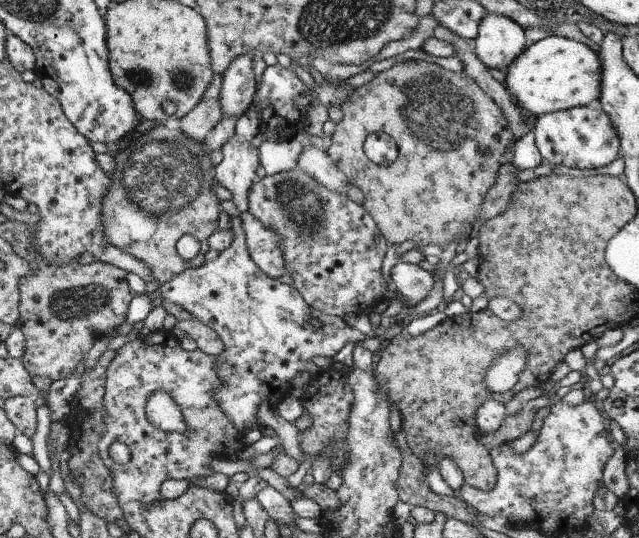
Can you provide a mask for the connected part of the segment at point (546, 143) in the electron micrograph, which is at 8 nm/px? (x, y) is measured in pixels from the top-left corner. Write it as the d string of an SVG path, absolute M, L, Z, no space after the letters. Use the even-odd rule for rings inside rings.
M581 106L546 113L537 117L534 134L536 148L552 165L594 169L607 166L620 156L620 136L603 109Z

